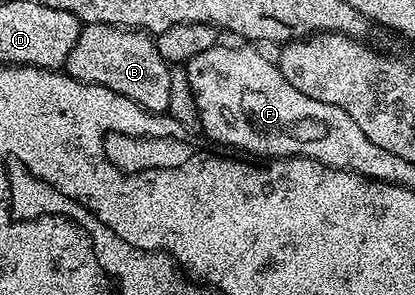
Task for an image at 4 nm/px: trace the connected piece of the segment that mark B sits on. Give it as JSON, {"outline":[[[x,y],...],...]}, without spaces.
{"outline":[[[106,23],[85,24],[70,51],[66,71],[80,82],[89,81],[118,91],[118,95],[126,95],[126,99],[138,103],[149,114],[168,113],[173,70],[160,54],[155,40],[143,29],[126,29],[122,25]]]}

